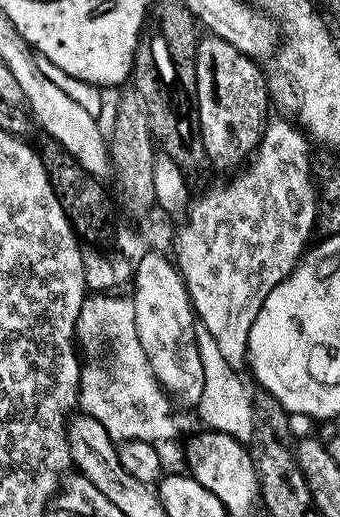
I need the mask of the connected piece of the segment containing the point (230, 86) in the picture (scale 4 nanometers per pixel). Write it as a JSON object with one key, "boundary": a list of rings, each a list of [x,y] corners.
{"boundary":[[[210,33],[200,38],[195,50],[195,64],[199,132],[210,166],[238,168],[250,159],[255,146],[261,141],[263,128],[269,122],[269,96],[264,68],[229,45],[229,41]]]}

